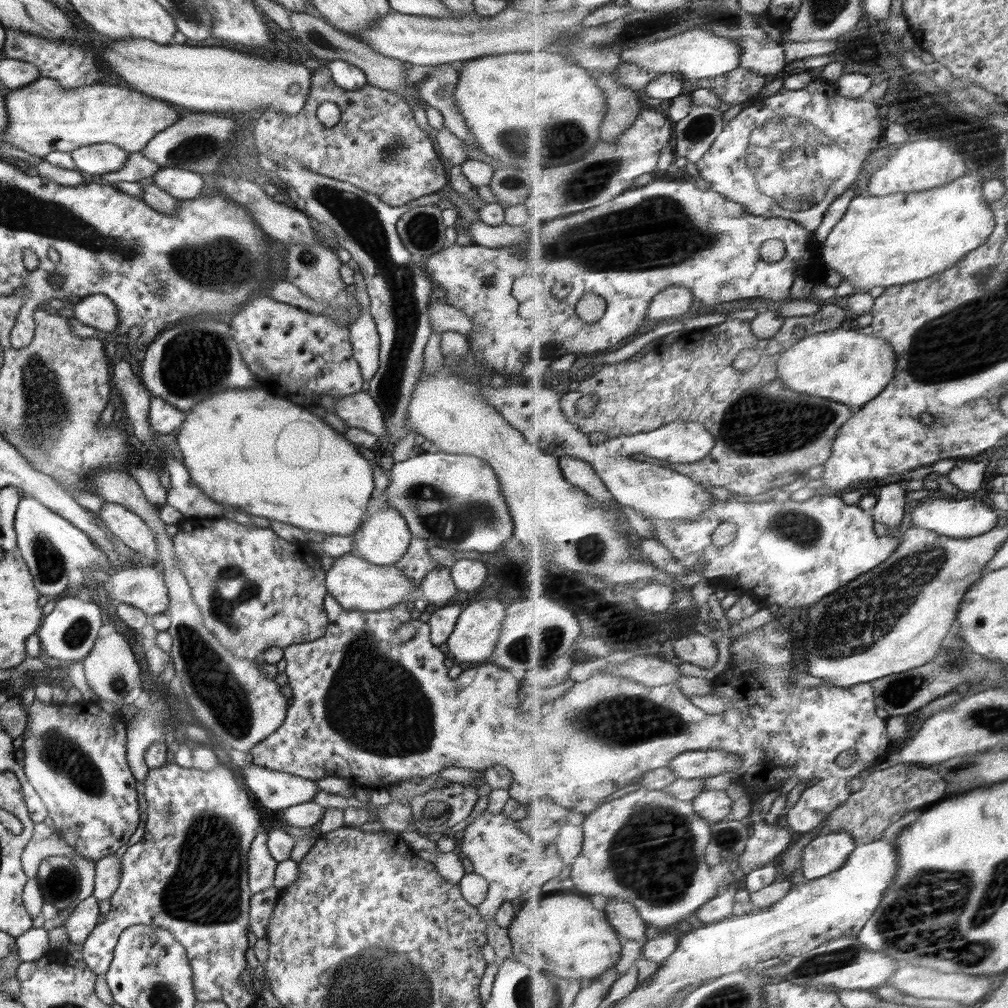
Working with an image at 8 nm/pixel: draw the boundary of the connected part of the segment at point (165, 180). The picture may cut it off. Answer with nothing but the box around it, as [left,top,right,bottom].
[152,167,204,201]

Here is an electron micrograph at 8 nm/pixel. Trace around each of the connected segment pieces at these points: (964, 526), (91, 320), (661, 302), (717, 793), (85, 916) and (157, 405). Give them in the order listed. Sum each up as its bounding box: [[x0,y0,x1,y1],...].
[[912,497,1000,538],[73,294,119,334],[648,285,694,318],[693,789,735,822],[64,895,99,946],[148,397,188,435]]

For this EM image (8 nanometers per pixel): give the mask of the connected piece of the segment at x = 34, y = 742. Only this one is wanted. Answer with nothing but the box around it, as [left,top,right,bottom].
[22,699,140,863]

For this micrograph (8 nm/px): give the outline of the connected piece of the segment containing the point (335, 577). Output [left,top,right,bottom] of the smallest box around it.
[325,554,421,612]

